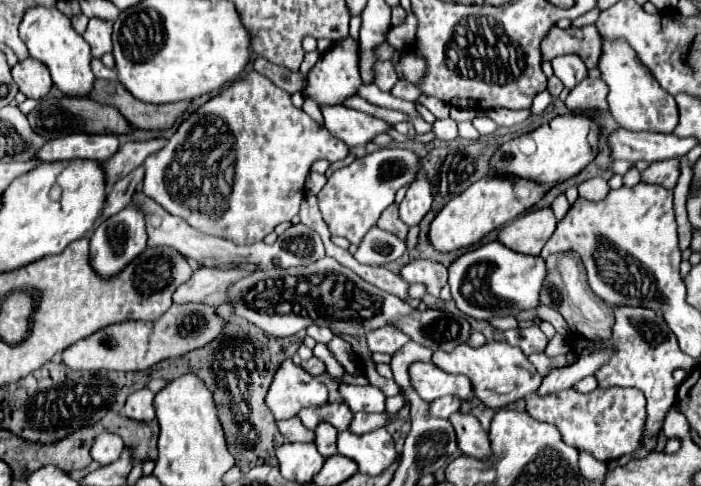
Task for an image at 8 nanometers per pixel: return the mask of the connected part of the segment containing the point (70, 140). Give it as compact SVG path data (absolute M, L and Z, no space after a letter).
M73 132L63 138L49 140L33 160L37 162L53 162L53 160L97 160L105 162L111 158L119 148L119 140L113 134L85 134Z

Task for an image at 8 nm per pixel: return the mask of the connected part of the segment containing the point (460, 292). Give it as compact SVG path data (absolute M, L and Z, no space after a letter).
M487 242L451 262L449 286L455 304L463 314L487 320L491 316L517 316L519 310L535 308L539 304L539 290L545 274L547 268L541 256L519 254L499 242Z

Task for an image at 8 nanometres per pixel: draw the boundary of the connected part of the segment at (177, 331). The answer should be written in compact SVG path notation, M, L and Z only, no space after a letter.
M173 304L157 320L127 320L97 330L95 334L75 342L63 352L63 362L71 370L119 370L119 372L139 372L165 358L177 358L191 350L197 350L213 342L225 328L227 320L217 316L215 306L207 304Z

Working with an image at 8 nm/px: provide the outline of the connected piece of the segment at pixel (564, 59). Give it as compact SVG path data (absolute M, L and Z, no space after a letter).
M565 54L565 56L557 56L555 60L551 60L553 72L555 76L563 82L563 86L573 88L575 84L579 84L583 78L587 78L587 68L583 64L583 60L575 54Z

